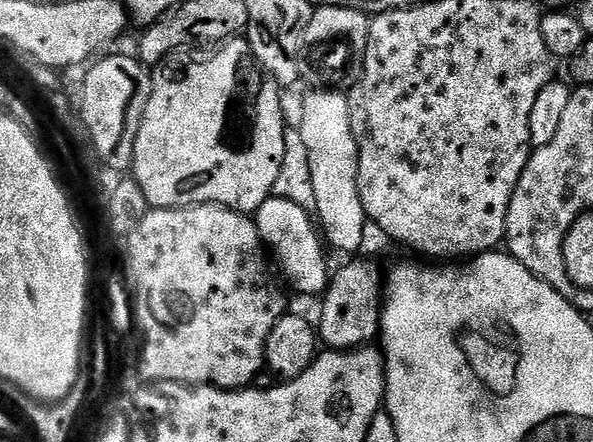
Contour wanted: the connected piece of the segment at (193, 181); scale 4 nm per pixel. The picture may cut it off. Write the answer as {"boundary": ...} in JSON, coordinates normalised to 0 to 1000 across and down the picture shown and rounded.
{"boundary":[[[396,84],[363,115],[368,118],[342,143],[320,143],[300,161],[293,138],[282,138],[258,163],[256,210],[236,274],[236,301],[229,301],[223,380],[223,403],[241,430],[255,471],[363,459],[390,477],[428,482],[462,439],[486,294],[470,199],[438,158],[435,133],[413,86]]]}

